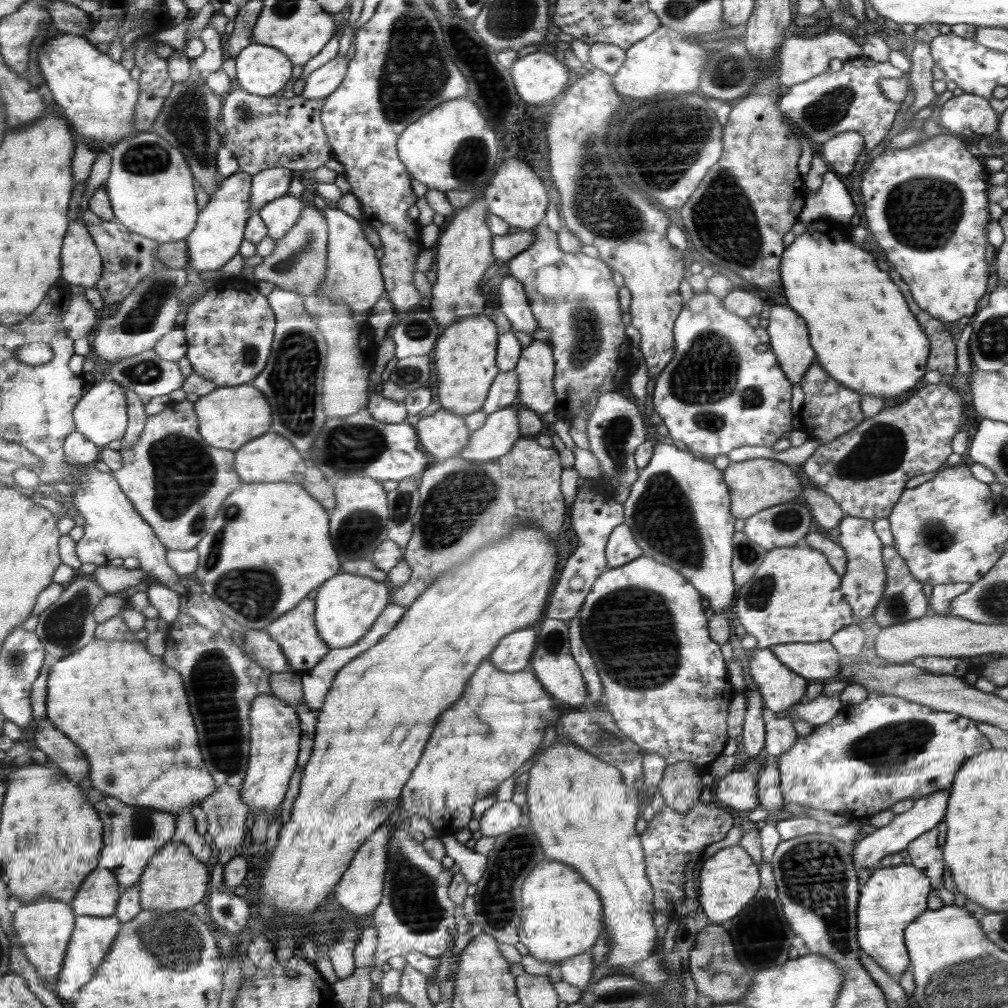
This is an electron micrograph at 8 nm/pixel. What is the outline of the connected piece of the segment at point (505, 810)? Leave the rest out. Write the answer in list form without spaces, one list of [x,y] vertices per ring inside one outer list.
[[[496,801],[494,805],[486,809],[479,820],[479,836],[494,836],[509,833],[521,825],[524,812],[517,803],[508,801]]]

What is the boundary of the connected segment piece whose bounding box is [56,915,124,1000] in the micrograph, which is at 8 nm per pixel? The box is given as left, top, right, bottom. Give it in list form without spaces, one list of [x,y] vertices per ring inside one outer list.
[[[78,916],[77,928],[73,934],[73,940],[70,941],[69,952],[66,953],[65,968],[62,969],[62,976],[56,986],[56,993],[63,998],[80,998],[82,988],[98,976],[98,969],[102,968],[106,958],[110,956],[110,951],[114,948],[114,943],[118,940],[118,935],[122,932],[124,923],[118,916]]]

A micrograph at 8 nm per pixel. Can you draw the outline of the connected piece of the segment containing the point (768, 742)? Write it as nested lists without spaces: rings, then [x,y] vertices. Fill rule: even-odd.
[[[766,707],[762,709],[762,718],[765,722],[764,752],[778,759],[796,744],[796,726],[788,716],[780,718]]]

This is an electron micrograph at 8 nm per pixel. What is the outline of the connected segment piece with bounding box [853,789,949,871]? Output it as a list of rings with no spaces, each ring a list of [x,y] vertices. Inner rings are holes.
[[[949,789],[928,794],[917,801],[910,810],[894,815],[892,821],[886,826],[874,830],[872,834],[862,834],[853,845],[854,861],[858,863],[858,870],[861,867],[868,867],[871,870],[880,868],[881,860],[889,854],[899,853],[922,834],[934,829],[941,822],[945,821],[944,814],[948,812]]]

